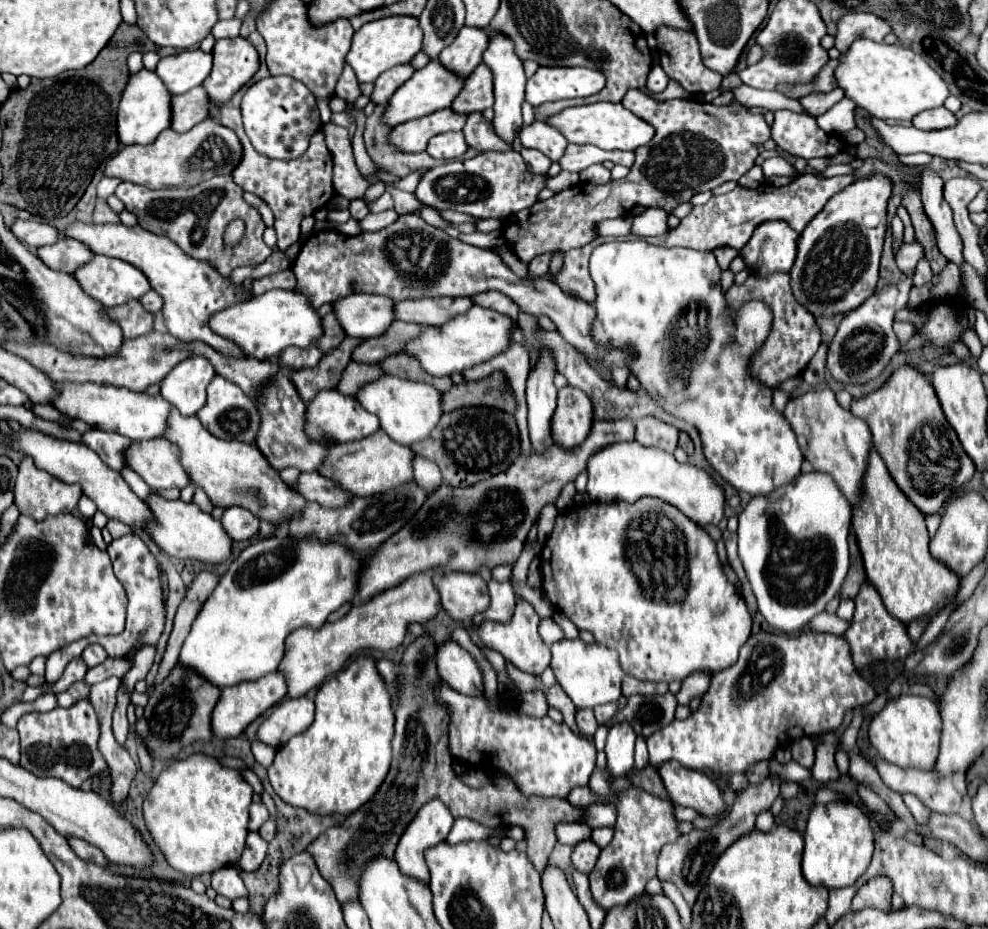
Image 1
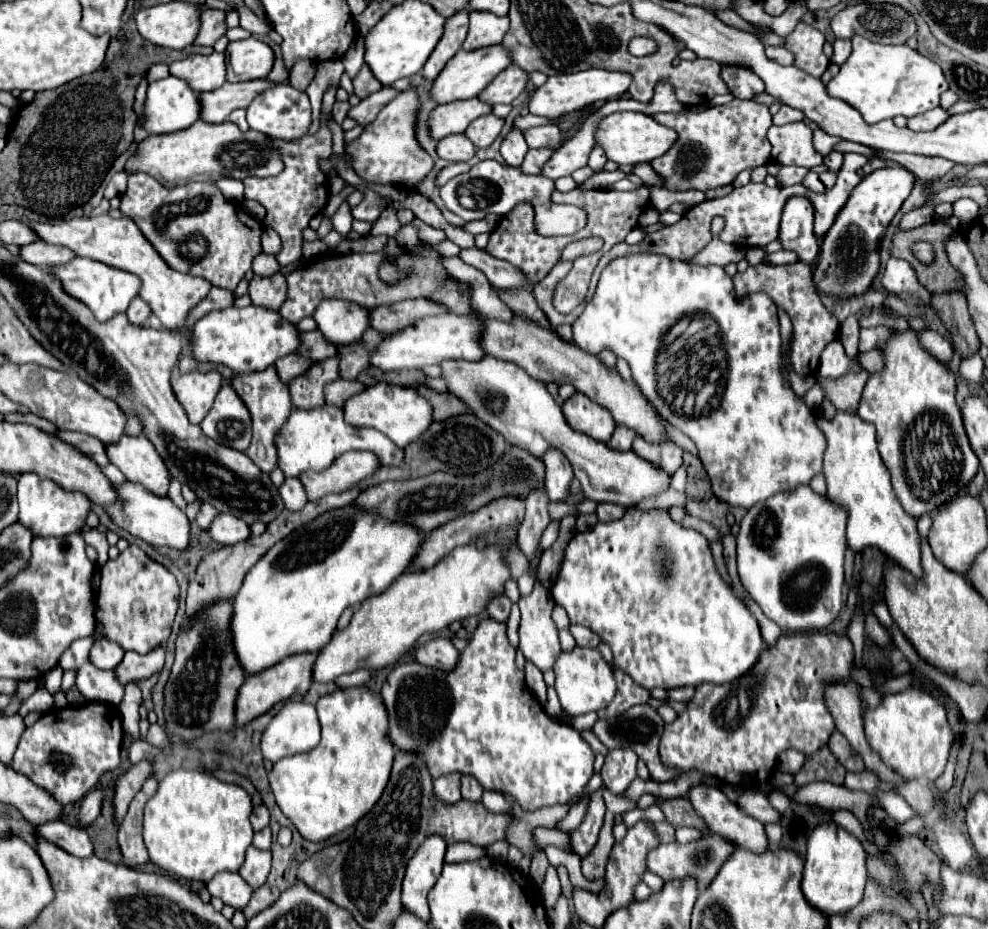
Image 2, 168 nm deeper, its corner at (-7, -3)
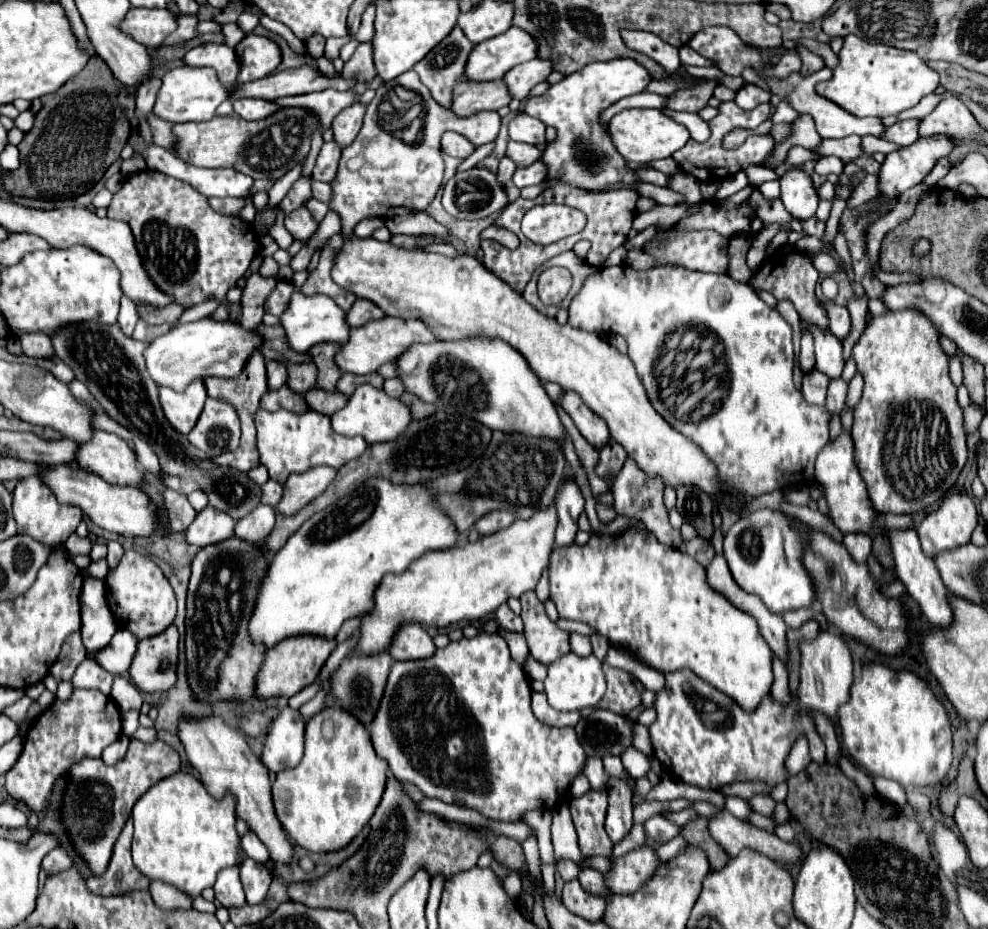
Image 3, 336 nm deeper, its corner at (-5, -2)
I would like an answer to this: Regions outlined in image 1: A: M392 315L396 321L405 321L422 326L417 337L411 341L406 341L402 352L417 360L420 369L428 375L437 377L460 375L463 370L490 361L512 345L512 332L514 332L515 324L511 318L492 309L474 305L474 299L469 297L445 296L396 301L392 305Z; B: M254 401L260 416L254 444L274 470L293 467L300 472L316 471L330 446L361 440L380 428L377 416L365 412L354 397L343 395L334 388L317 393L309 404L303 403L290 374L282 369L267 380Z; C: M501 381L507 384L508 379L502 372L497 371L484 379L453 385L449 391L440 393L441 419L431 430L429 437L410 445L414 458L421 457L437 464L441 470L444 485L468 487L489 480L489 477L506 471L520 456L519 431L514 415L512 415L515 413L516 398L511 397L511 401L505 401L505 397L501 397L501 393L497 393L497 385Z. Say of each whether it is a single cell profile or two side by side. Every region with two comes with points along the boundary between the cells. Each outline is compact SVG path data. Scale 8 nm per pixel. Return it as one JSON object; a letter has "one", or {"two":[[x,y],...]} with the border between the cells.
{"A":{"two":[[474,306],[471,306],[464,312],[455,314],[440,324],[422,327]]},"B":{"two":[[306,404],[303,416],[305,435],[310,440],[318,441],[328,447]]},"C":{"two":[[442,414],[462,406],[489,406],[511,414]]}}

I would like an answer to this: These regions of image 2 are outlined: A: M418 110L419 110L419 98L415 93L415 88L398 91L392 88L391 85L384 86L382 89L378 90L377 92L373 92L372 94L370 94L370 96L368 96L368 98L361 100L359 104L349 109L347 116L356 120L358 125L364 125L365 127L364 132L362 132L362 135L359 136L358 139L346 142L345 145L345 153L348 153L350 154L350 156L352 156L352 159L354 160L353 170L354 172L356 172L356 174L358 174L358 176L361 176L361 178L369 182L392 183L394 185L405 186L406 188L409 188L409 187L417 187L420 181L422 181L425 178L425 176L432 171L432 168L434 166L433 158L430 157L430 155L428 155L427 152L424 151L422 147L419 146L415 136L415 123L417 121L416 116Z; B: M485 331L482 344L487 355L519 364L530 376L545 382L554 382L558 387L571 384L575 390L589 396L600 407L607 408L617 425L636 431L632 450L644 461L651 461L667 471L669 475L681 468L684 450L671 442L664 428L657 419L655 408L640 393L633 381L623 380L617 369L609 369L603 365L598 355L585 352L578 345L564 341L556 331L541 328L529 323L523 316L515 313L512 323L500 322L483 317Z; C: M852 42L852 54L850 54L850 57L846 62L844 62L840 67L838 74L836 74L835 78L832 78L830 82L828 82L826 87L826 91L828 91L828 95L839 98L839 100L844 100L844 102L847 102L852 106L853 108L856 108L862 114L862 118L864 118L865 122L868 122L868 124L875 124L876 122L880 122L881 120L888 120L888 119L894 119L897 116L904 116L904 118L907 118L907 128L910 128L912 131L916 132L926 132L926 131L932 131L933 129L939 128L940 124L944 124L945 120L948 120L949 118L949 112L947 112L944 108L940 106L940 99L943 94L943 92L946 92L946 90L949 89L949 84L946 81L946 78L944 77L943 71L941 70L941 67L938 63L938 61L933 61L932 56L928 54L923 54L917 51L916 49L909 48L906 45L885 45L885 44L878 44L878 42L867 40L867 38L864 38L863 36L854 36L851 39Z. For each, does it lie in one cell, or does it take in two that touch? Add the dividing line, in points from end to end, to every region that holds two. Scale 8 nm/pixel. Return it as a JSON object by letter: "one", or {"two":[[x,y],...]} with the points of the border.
{"A":{"two":[[400,93],[390,100],[370,123],[364,126]]},"B":{"two":[[636,435],[641,435],[648,442],[658,442],[664,438],[667,439]]},"C":{"two":[[939,106],[918,115],[913,115],[908,119]]}}

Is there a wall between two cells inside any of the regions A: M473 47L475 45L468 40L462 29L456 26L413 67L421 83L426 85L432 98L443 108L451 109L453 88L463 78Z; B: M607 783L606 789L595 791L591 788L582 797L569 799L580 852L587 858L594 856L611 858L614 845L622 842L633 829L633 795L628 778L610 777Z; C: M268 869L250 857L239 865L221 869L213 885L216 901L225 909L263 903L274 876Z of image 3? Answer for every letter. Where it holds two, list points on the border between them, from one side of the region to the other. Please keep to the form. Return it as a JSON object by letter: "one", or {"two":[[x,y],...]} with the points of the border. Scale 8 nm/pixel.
{"A":"one","B":{"two":[[607,788],[604,830],[614,844]]},"C":{"two":[[238,865],[239,878],[247,904]]}}

